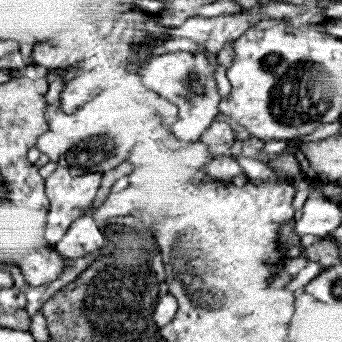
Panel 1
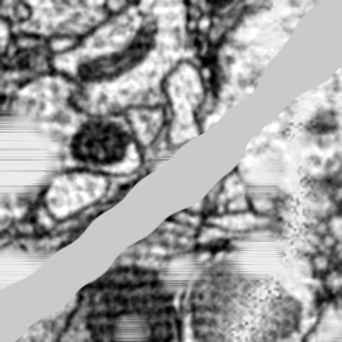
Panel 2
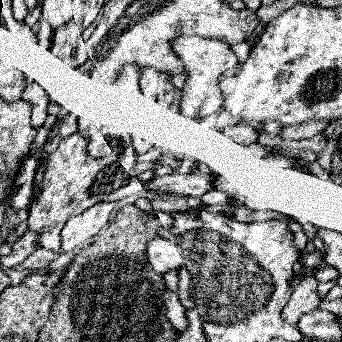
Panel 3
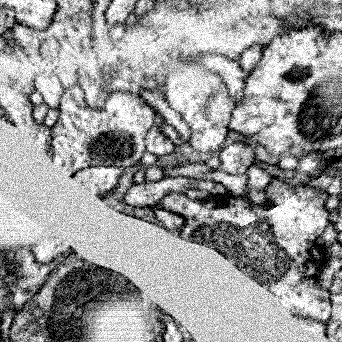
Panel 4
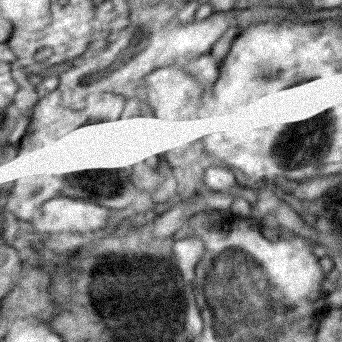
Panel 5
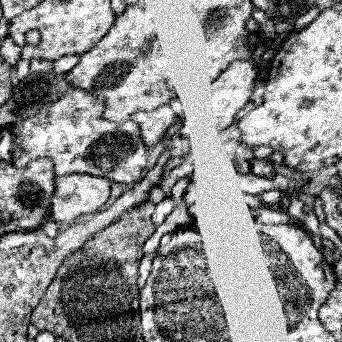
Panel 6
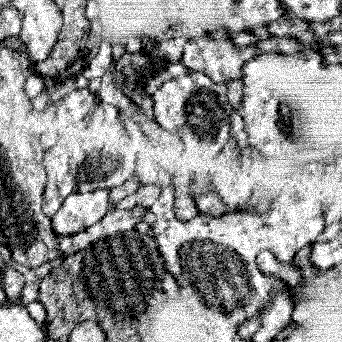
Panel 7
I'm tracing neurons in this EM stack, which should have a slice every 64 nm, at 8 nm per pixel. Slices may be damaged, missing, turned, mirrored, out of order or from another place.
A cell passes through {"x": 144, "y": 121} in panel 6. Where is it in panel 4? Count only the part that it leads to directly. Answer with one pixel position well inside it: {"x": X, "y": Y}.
{"x": 158, "y": 144}

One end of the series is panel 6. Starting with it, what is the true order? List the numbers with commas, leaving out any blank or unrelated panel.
6, 2, 3, 5, 4, 1, 7

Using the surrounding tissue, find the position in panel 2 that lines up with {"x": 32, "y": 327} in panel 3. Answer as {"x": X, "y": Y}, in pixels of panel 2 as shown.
{"x": 46, "y": 339}

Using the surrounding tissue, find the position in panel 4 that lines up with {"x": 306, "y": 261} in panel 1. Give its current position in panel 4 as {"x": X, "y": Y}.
{"x": 340, "y": 261}

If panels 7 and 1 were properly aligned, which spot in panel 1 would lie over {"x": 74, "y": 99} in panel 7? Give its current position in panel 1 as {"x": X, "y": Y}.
{"x": 78, "y": 87}

